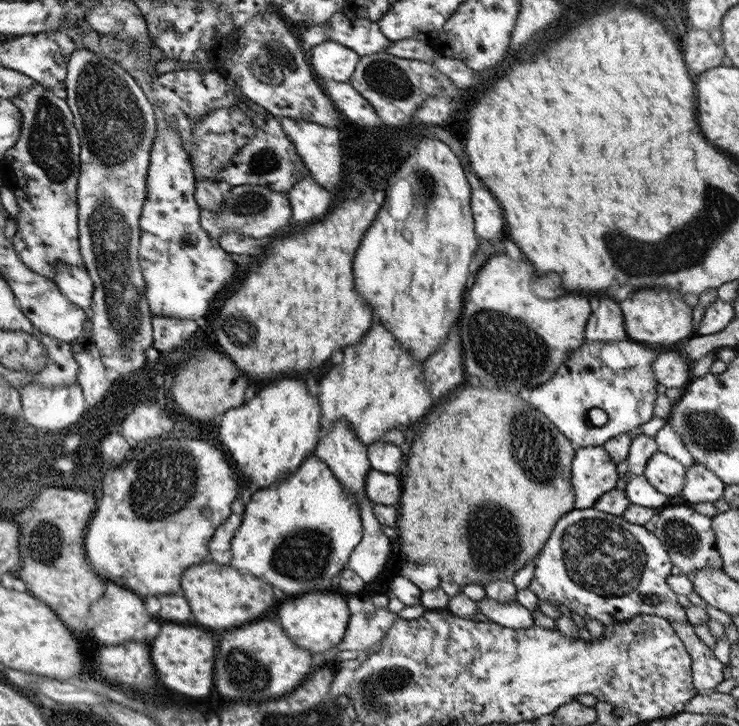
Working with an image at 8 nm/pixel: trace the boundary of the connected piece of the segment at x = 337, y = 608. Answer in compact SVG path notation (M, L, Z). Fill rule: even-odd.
M338 590L307 591L293 596L279 604L273 618L278 621L285 634L301 649L307 649L310 655L325 653L333 648L344 635L349 618L345 595Z

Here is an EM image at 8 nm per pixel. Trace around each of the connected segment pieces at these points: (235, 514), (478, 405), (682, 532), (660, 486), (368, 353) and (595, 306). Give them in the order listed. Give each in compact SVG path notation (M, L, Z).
M233 502L231 504L231 514L227 516L227 520L223 524L217 526L216 530L209 540L209 558L219 562L219 564L227 564L230 561L230 540L239 528L243 516L243 504L241 502Z
M461 386L461 390L457 390L457 394L451 394L449 398L445 398L437 406L437 410L431 414L433 416L429 416L429 414L425 416L419 436L411 442L411 452L407 456L405 474L401 471L398 474L401 492L396 507L397 520L394 528L396 539L401 542L399 546L409 563L415 563L417 566L429 564L429 566L435 567L440 582L457 582L461 587L467 584L479 584L484 587L489 582L509 580L517 570L535 559L539 550L543 548L543 544L547 542L555 522L573 509L574 494L570 488L570 466L574 457L574 448L567 438L555 428L555 425L552 425L548 418L545 418L536 408L533 408L527 401L519 399L517 394L513 396L497 386L491 386L491 388Z
M688 504L665 506L658 510L655 517L657 520L655 520L655 531L652 534L663 543L671 565L678 568L683 575L690 579L690 574L699 569L723 567L715 547L715 535L711 531L711 518L698 514Z
M655 451L643 469L647 482L669 498L680 494L683 486L685 467L671 456Z
M381 323L371 324L367 334L355 346L343 348L341 364L329 368L319 380L319 437L333 421L346 422L365 445L377 441L397 424L419 420L431 406L431 396L423 384L422 362L413 360Z
M599 296L591 304L591 314L584 329L585 341L599 341L610 347L610 343L627 339L620 306L609 298Z

